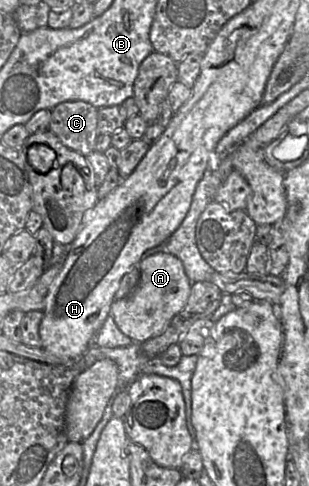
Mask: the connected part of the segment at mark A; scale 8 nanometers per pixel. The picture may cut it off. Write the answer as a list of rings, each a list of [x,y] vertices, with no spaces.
[[[166,251],[143,258],[139,268],[140,280],[136,288],[127,297],[114,300],[110,307],[110,314],[118,328],[136,343],[164,332],[173,317],[184,308],[191,287],[182,262]]]

